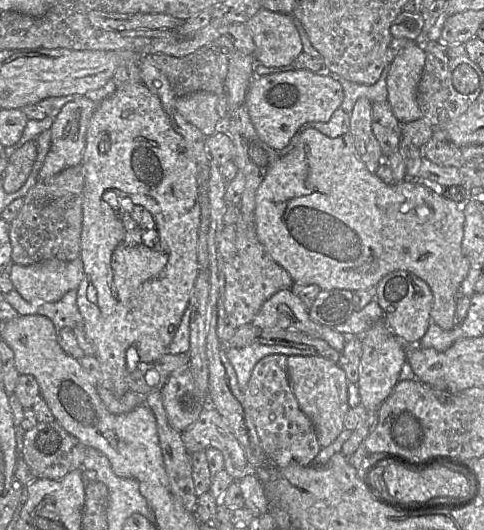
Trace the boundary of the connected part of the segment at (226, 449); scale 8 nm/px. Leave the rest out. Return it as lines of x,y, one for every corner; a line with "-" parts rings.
207,405
198,419
182,433
182,441
191,454
209,447
218,449
224,457
224,469
234,480
240,481
253,473
239,441
211,405

